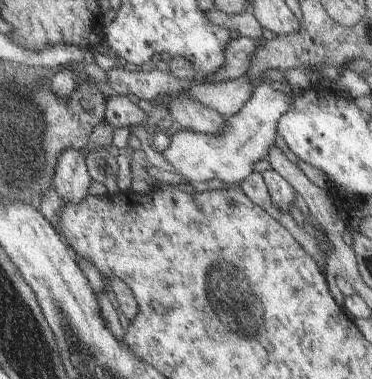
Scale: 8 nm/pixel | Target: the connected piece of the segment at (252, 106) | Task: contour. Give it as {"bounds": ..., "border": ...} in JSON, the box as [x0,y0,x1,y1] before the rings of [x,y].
{"bounds":[160,81,293,186],"border":[[[264,81],[253,90],[250,99],[237,114],[225,118],[221,131],[212,135],[191,131],[176,132],[160,155],[175,173],[190,181],[220,180],[235,186],[252,175],[254,162],[266,159],[274,144],[274,127],[293,103],[292,94],[288,96],[271,81]]]}

